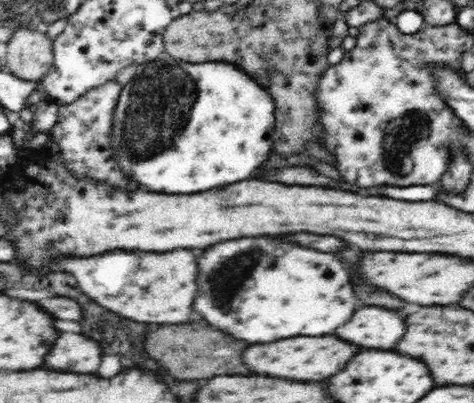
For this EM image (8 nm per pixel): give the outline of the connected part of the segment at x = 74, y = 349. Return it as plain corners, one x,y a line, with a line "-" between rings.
64,332
52,348
46,364
54,370
94,374
100,370
102,346
82,334

